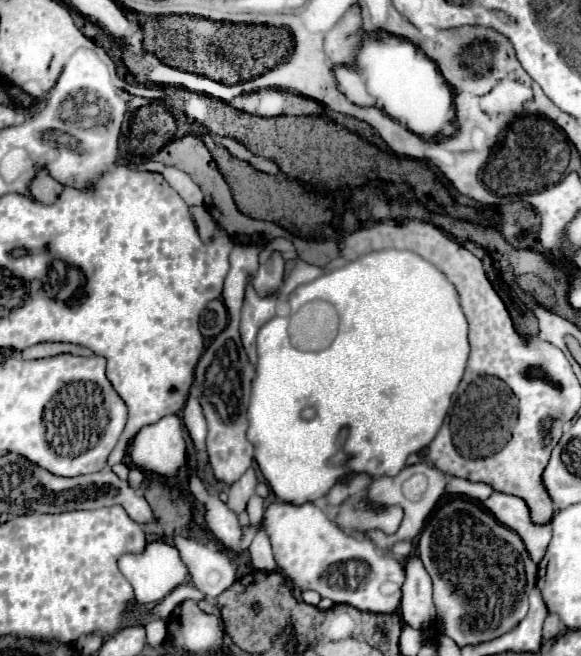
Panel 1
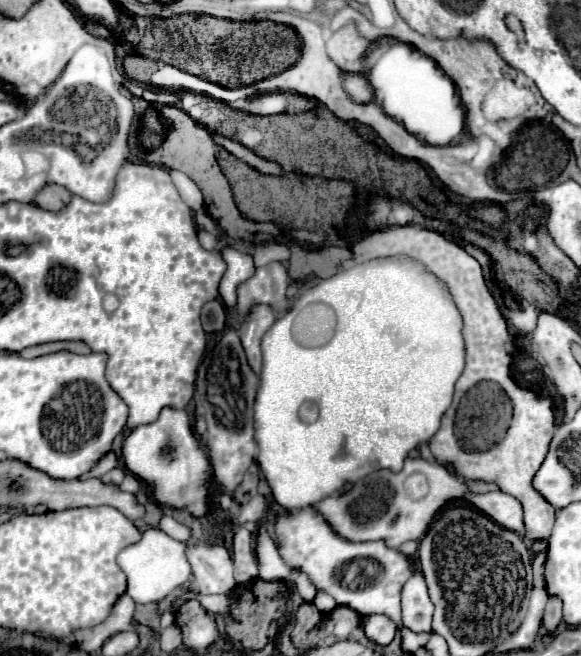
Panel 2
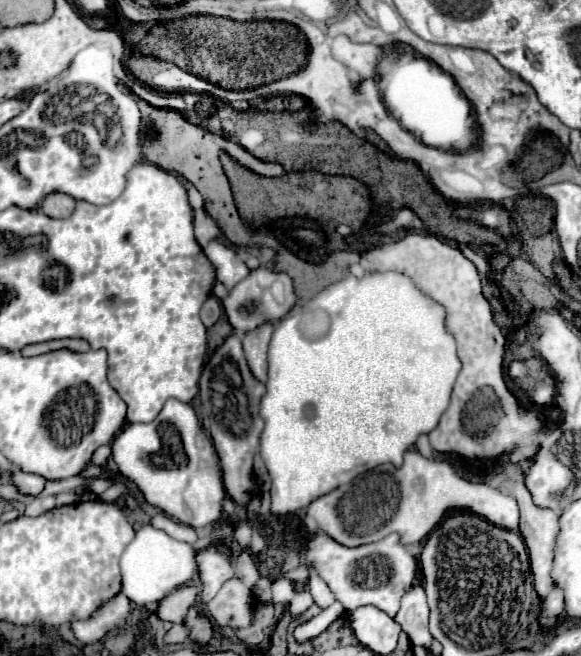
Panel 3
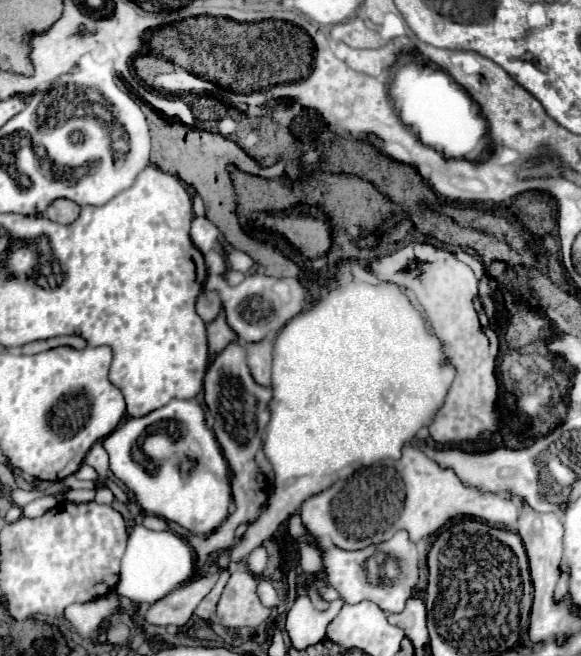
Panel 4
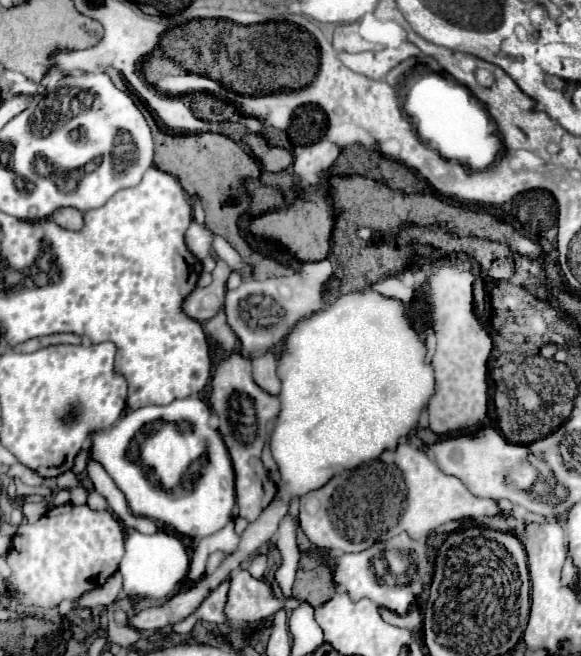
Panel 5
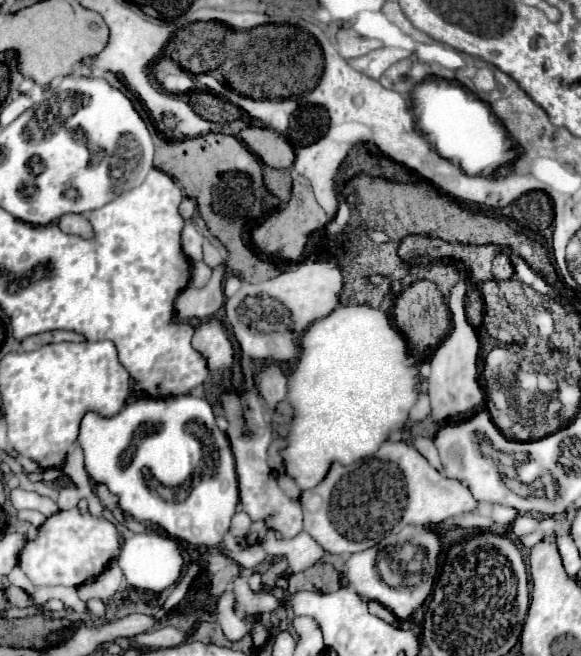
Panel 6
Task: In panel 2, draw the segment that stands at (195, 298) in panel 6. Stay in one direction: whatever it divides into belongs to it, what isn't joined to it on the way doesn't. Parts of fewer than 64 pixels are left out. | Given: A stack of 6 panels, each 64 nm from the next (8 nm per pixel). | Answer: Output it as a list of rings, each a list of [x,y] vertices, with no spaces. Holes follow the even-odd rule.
[[[212,300],[202,308],[202,328],[208,334],[222,332],[226,328],[226,308],[220,300]]]

